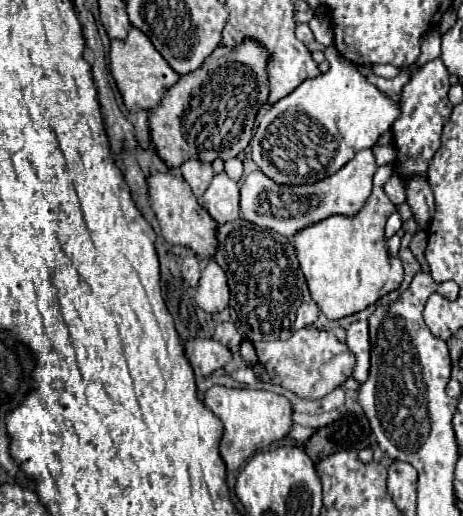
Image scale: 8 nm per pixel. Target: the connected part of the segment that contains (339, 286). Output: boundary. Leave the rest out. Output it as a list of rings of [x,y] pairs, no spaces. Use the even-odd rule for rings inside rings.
[[[392,164],[378,167],[373,178],[372,195],[358,215],[330,215],[330,219],[322,219],[294,235],[296,257],[310,295],[328,319],[342,319],[358,313],[376,303],[382,295],[398,289],[402,283],[402,263],[384,247],[384,223],[396,211],[396,205],[388,201],[383,189],[392,174]]]

